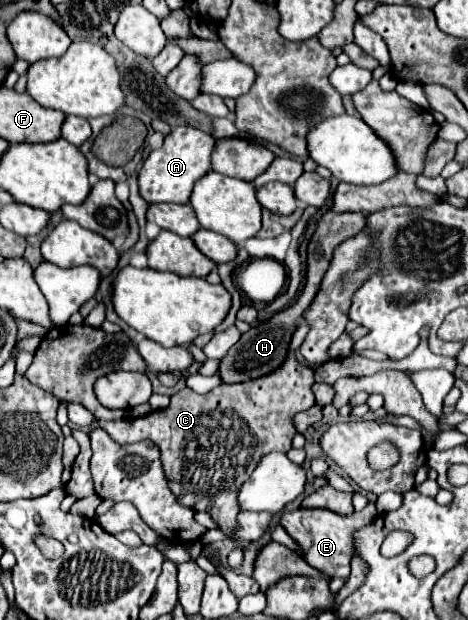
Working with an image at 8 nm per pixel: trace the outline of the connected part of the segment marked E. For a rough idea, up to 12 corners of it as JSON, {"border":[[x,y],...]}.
{"border":[[297,509],[281,525],[303,559],[329,577],[347,577],[353,533],[378,513],[351,517]]}

